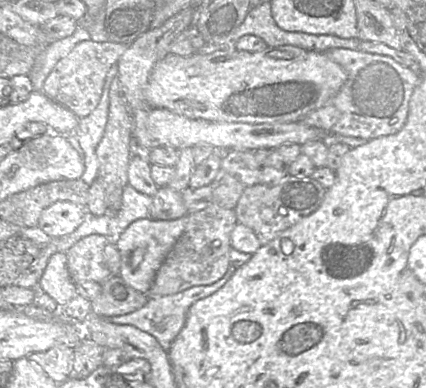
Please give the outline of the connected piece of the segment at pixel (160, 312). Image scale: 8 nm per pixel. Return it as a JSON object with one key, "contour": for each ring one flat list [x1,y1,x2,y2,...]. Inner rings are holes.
{"contour":[[231,248,229,252,228,269,225,275,222,276,218,281,209,285,193,286,172,295,149,297,147,303,142,308,132,313,114,316,107,319,114,324,131,325,145,333,148,333,149,335,153,336,158,341,163,350,167,352,170,349,173,341,184,327,190,307,196,301,203,299,219,290,230,279,234,272,243,264,245,264,251,258,251,256,252,254,243,253]]}

